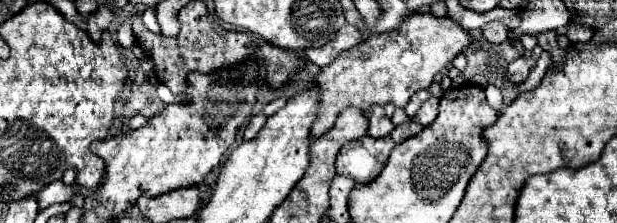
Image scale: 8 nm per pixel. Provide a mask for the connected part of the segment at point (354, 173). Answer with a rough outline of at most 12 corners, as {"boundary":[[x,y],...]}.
{"boundary":[[363,137],[337,155],[337,175],[371,183],[385,167],[391,137]]}

